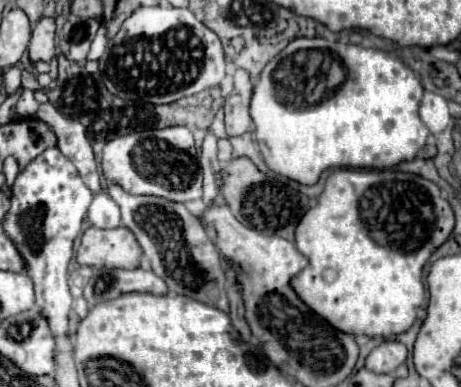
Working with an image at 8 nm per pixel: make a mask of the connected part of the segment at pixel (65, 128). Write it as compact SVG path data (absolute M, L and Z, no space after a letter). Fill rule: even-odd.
M51 103L39 105L39 109L33 117L47 123L51 127L51 131L55 131L55 135L59 139L59 143L57 143L59 149L75 163L83 183L93 193L99 193L101 191L99 173L97 173L97 165L95 165L95 159L93 159L91 145L89 145L87 135L85 135L85 127L77 121L61 117Z

